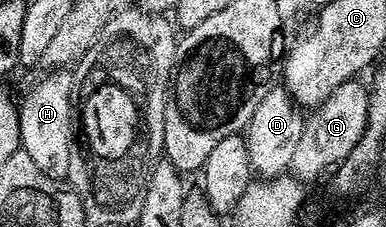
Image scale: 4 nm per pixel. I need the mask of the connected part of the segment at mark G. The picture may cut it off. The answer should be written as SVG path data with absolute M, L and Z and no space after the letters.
M355 78L336 86L324 102L320 102L305 117L300 134L300 142L296 142L296 154L292 154L289 171L299 178L318 176L326 167L337 165L344 159L352 146L356 146L360 134L364 134L364 126L368 122L368 94L369 87L361 84L361 79Z

